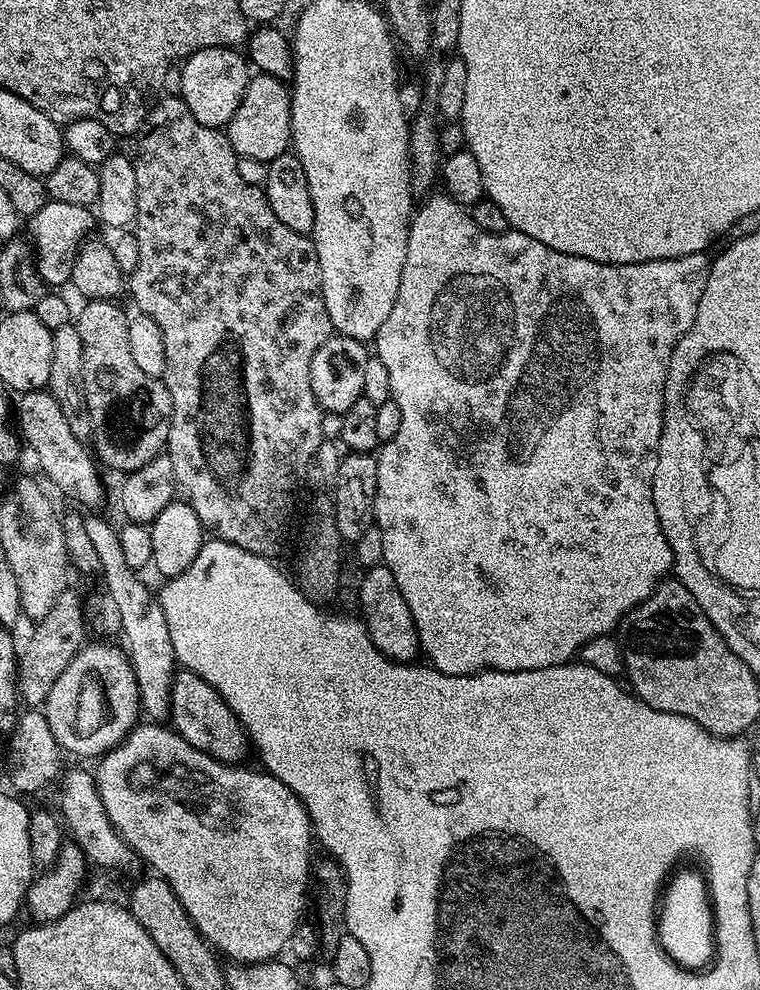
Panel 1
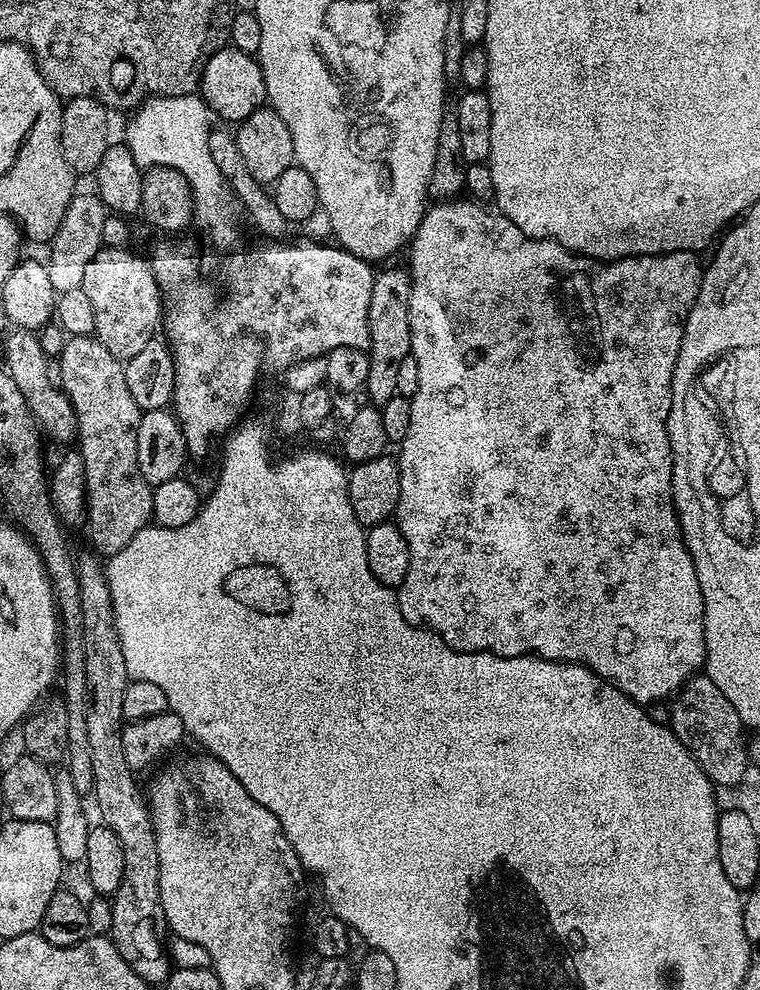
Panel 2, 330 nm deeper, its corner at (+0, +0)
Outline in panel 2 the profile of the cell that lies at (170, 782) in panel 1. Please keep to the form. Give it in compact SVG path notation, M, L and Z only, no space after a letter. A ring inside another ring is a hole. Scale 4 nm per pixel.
M207 754L199 755L181 764L165 763L153 778L148 794L146 792L146 805L158 842L164 917L173 937L181 936L188 942L198 942L198 946L206 949L206 954L210 954L212 959L213 972L240 968L240 962L246 958L252 966L256 960L260 968L268 960L270 944L278 941L280 950L290 950L290 938L284 932L270 932L270 918L284 918L280 912L280 888L286 888L288 892L301 891L302 865L278 818L246 794L246 786L226 770L223 762ZM268 888L278 888L278 896L268 896Z

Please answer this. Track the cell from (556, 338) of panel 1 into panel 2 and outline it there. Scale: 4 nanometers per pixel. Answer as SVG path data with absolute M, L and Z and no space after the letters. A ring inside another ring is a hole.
M453 198L436 202L425 211L416 235L410 241L412 253L408 256L407 267L412 277L412 289L408 299L410 310L410 346L414 362L418 362L418 390L410 398L410 430L398 446L398 463L400 465L400 497L396 507L394 522L410 546L410 570L400 583L396 592L396 601L400 603L402 618L411 624L419 624L437 632L452 648L459 652L492 652L496 656L540 656L544 660L559 660L569 664L582 664L591 672L596 672L609 680L622 694L629 696L636 704L649 706L659 700L667 701L675 697L685 682L691 680L705 667L706 638L704 637L704 599L702 586L698 582L696 567L690 550L684 541L680 529L680 519L672 497L672 447L668 437L668 411L672 405L672 375L678 362L678 350L684 333L684 320L690 314L698 298L702 260L695 252L671 252L661 256L631 256L625 260L591 260L578 252L571 252L553 240L533 240L522 234L514 222L510 222L499 211L489 210L468 198Z

